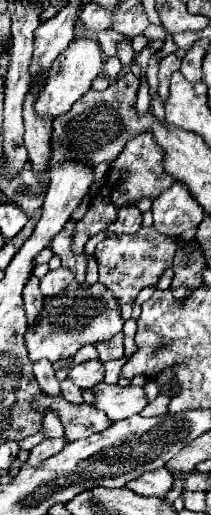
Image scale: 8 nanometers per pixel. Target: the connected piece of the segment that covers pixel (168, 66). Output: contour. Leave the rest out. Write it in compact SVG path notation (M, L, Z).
M170 54L166 56L162 62L160 62L160 68L158 68L158 96L162 100L162 104L168 100L168 86L170 86L170 76L172 72L176 72L180 68L180 60L176 58L176 54Z

